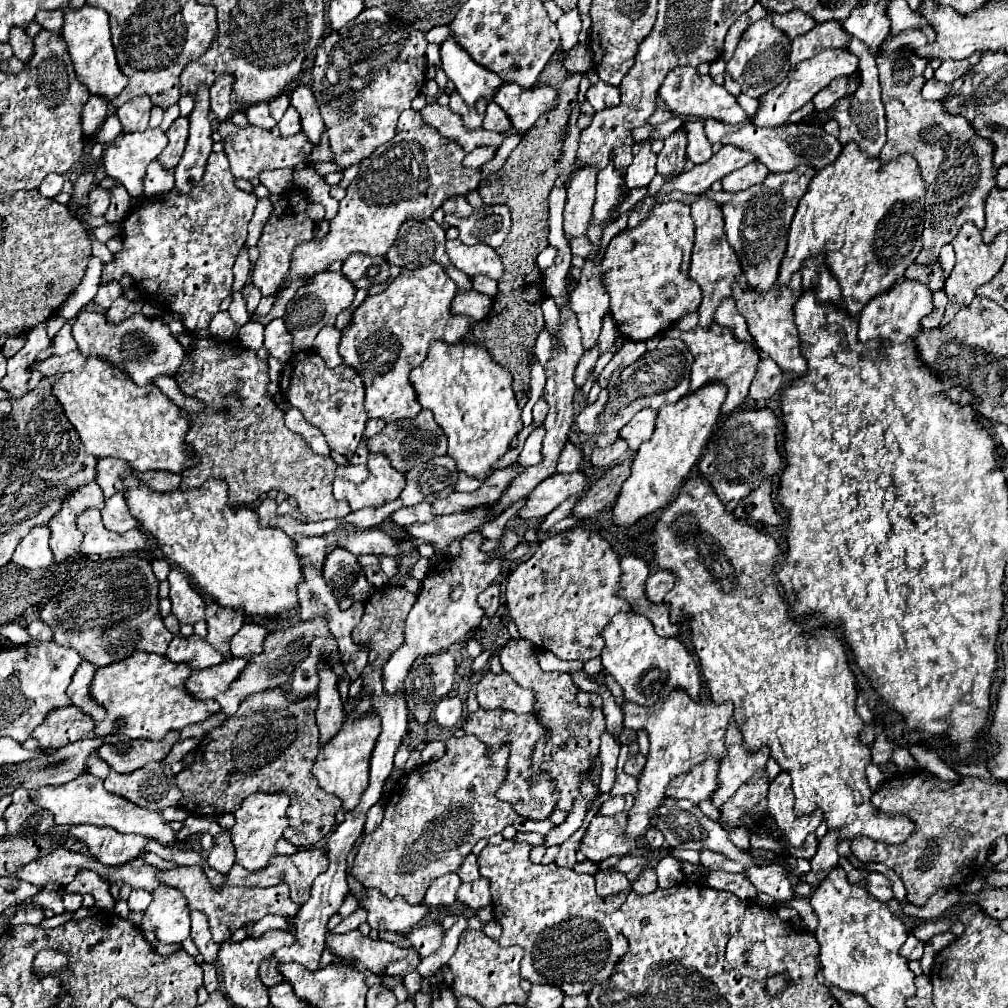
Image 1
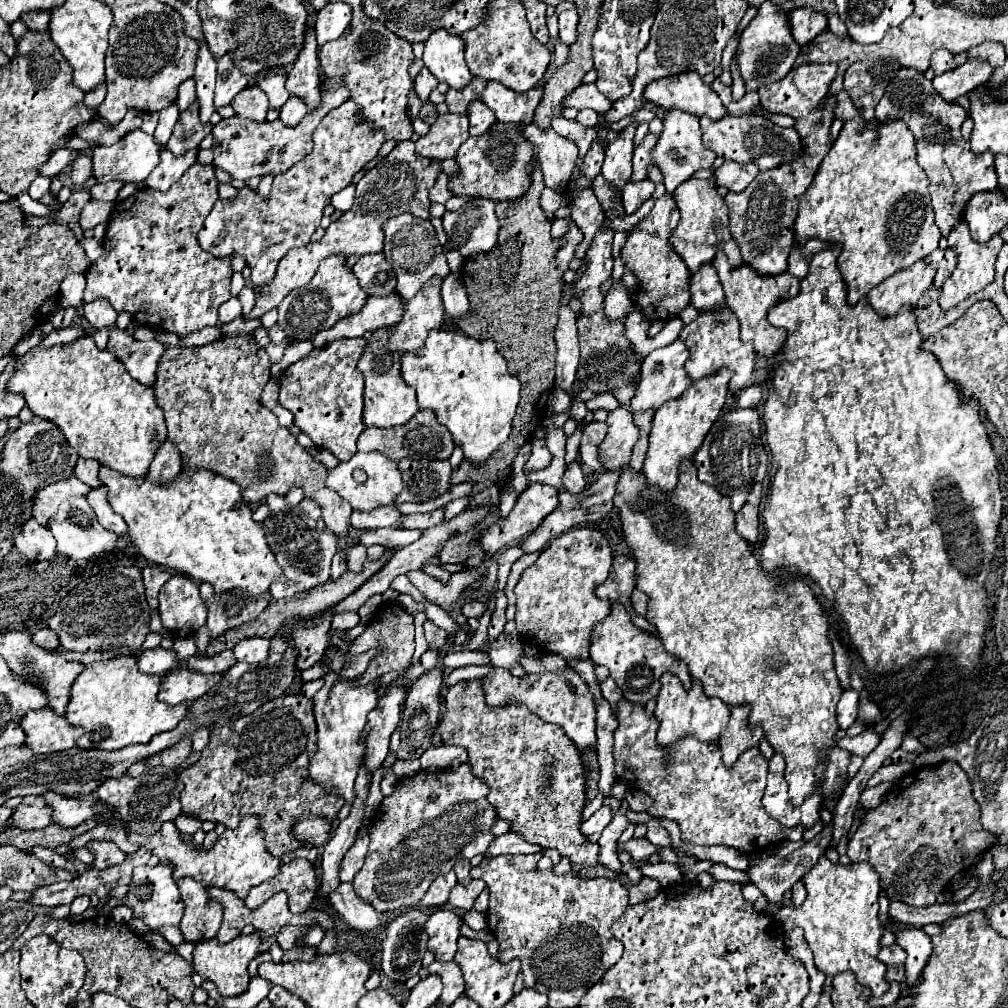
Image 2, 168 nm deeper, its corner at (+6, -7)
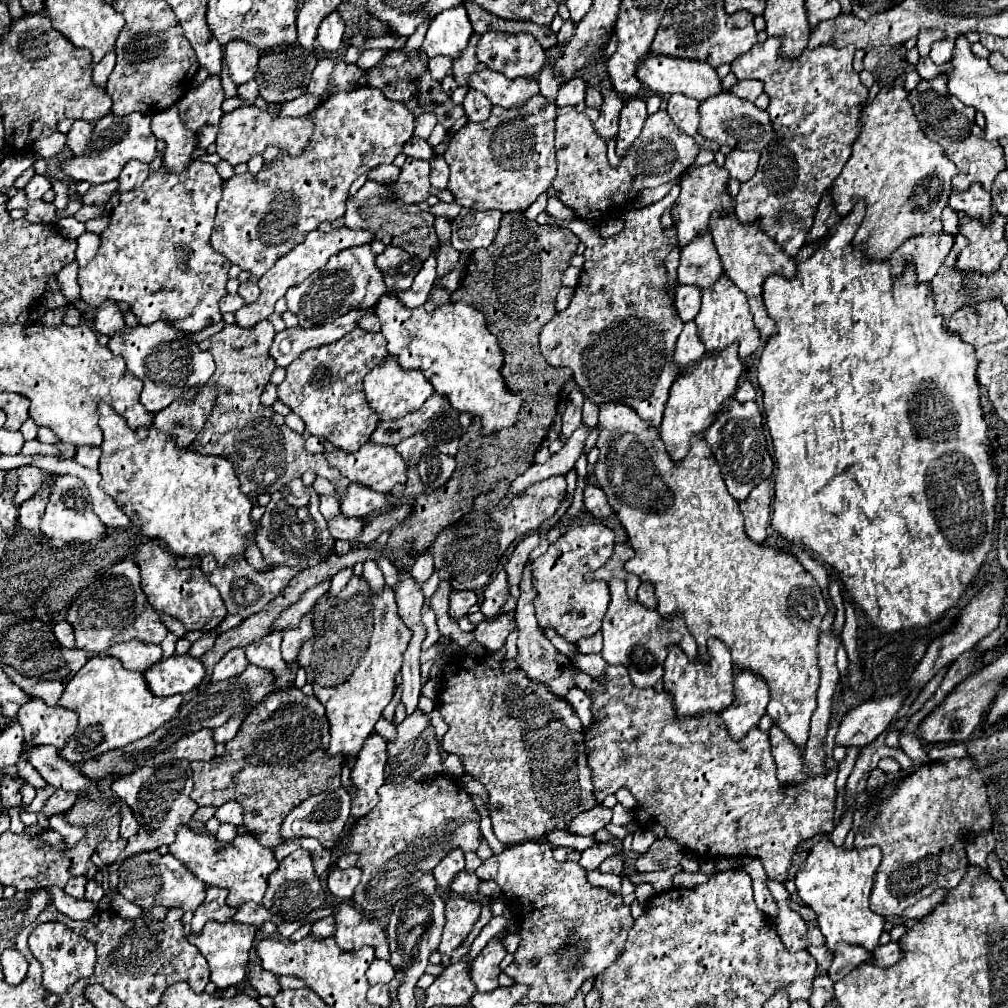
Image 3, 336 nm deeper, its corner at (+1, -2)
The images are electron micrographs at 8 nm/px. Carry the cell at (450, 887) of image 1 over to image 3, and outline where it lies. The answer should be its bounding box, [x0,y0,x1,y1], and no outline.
[433,849,465,889]

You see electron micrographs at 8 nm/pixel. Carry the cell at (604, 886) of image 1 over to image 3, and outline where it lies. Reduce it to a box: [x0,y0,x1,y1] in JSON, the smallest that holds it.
[437,653,597,845]

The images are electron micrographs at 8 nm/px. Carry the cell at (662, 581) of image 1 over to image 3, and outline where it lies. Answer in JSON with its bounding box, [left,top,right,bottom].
[637,581,657,609]

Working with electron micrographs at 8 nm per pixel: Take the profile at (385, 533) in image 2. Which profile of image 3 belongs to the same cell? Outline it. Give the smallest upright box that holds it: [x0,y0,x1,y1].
[327,513,363,541]

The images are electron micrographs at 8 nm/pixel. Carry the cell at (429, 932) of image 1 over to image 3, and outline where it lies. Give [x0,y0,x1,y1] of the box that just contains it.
[439,897,481,955]

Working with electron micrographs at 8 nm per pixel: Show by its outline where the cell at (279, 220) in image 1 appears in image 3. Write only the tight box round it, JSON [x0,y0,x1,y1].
[211,87,415,279]

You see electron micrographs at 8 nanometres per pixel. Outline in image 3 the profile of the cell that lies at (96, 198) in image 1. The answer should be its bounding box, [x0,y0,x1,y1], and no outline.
[119,161,149,193]

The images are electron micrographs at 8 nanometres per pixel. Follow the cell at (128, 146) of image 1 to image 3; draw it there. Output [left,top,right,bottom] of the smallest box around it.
[61,113,157,185]

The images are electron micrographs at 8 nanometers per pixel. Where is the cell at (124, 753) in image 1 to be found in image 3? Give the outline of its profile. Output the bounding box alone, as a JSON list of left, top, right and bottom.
[171,729,215,761]

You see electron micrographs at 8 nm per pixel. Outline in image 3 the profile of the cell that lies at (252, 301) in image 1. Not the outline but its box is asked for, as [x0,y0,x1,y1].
[237,279,259,303]

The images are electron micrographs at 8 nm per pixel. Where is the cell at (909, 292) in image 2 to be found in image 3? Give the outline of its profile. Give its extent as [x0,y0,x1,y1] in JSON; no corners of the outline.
[891,233,955,283]

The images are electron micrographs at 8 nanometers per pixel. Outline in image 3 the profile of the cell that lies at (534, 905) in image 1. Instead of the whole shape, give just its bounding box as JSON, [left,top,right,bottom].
[475,841,633,1005]

